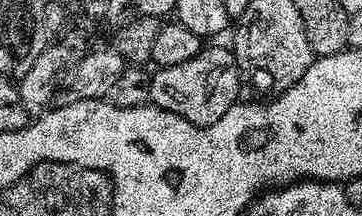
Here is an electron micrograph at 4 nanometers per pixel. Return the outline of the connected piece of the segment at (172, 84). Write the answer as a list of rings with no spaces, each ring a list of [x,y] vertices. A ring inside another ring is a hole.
[[[205,46],[194,57],[190,57],[190,61],[182,61],[182,65],[153,70],[151,102],[170,113],[178,113],[178,117],[199,127],[214,125],[214,121],[218,121],[218,117],[222,117],[222,113],[226,113],[226,109],[230,109],[241,98],[242,67],[235,54],[227,46],[224,47]]]

